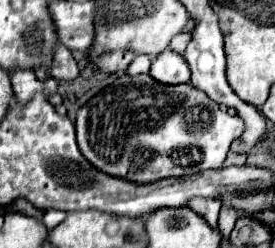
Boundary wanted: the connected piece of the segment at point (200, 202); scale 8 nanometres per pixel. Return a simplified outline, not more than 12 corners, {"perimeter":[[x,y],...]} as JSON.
{"perimeter":[[191,197],[187,207],[217,227],[221,201],[213,197]]}

